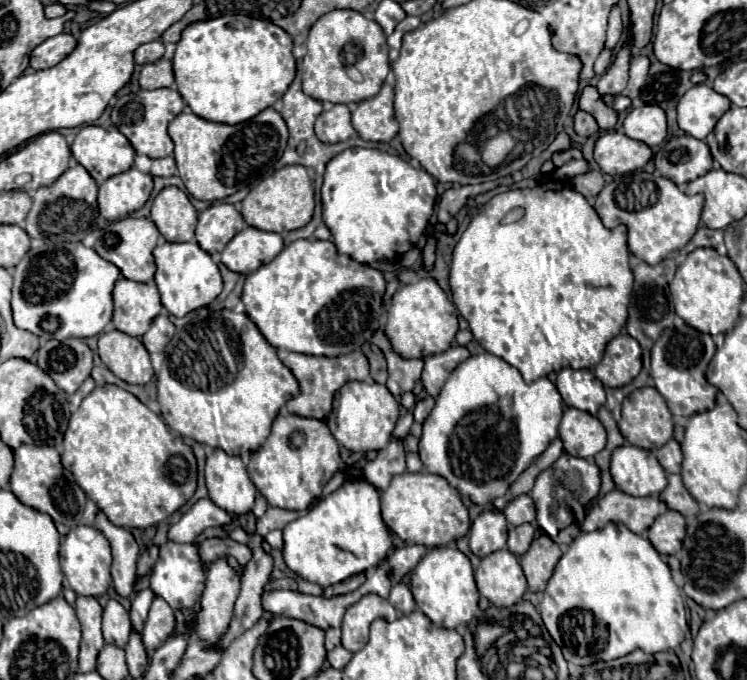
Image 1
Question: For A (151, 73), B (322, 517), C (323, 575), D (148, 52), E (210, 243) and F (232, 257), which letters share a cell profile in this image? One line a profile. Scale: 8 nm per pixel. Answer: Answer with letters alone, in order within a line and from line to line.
A
B C
D
E
F

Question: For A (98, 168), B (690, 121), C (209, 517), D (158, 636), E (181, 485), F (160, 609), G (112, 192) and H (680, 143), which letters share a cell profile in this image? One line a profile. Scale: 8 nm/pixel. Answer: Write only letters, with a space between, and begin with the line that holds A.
A
B
C
D F
E
G
H

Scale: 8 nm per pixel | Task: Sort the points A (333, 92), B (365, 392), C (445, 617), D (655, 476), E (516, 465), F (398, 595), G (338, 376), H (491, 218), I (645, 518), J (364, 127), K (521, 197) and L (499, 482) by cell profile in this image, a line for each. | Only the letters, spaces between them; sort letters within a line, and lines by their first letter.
A
B
C
D
E L
F
G
H K
I
J

